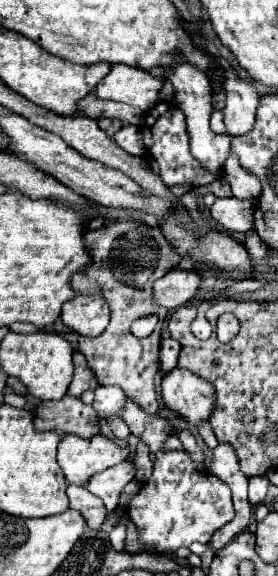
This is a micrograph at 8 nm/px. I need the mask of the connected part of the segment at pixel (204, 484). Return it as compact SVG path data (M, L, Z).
M157 450L153 474L131 500L127 514L145 544L159 552L173 552L193 542L207 544L215 530L233 520L235 508L229 486L215 476L199 474L185 450Z

